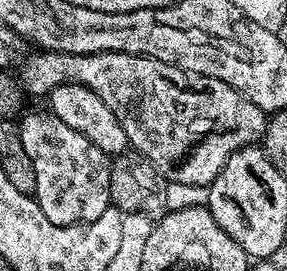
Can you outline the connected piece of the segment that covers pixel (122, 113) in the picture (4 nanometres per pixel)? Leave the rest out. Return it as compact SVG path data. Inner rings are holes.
M40 50L39 52L32 53L36 54L30 55L31 53L29 53L27 57L19 63L19 66L21 66L20 78L18 74L18 85L21 91L24 91L27 95L30 93L47 96L51 94L54 88L64 86L67 82L77 82L80 86L90 88L90 92L94 92L98 95L102 100L102 104L106 104L106 108L110 108L110 112L114 112L118 124L122 124L122 132L126 132L129 147L131 147L135 153L151 160L151 162L156 165L160 174L168 182L181 182L184 185L194 186L211 186L212 182L218 176L218 172L226 164L226 160L230 160L230 156L234 152L238 152L242 149L243 146L259 143L264 137L264 130L268 127L268 118L266 117L265 111L260 110L250 100L246 100L246 96L242 96L234 88L230 88L230 84L226 84L222 80L211 78L205 74L192 74L189 70L183 70L181 66L171 66L162 60L151 58L145 54L127 54L126 52L110 52L109 50L94 52L93 54L67 54L66 52L54 52L53 50Z

